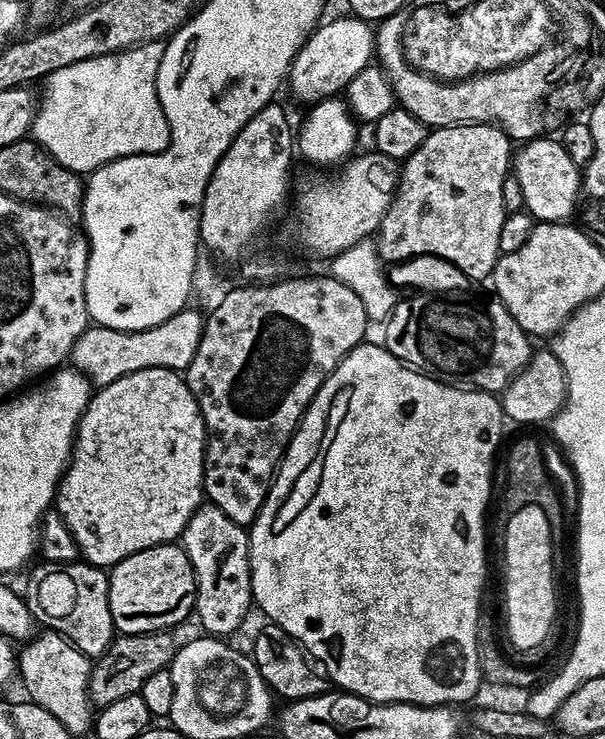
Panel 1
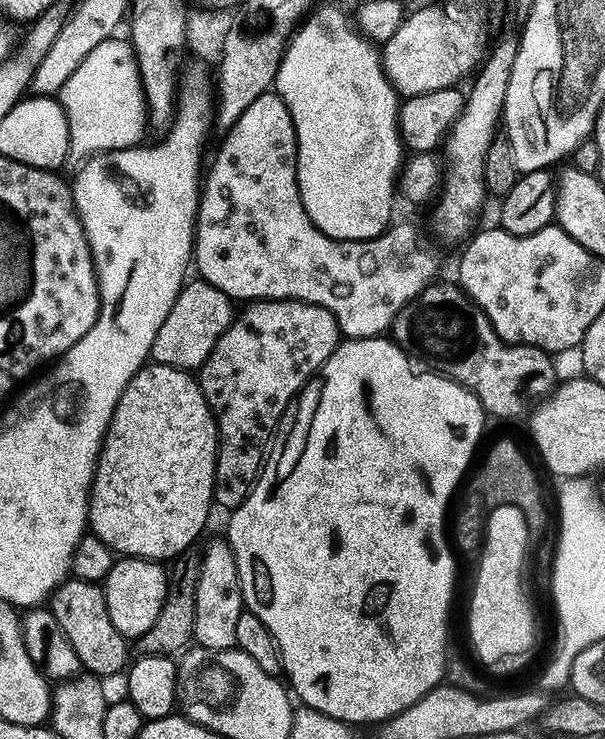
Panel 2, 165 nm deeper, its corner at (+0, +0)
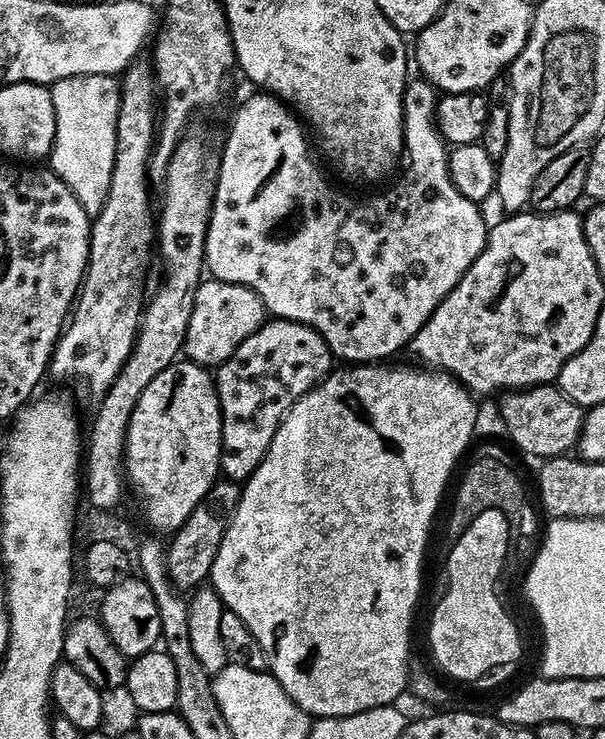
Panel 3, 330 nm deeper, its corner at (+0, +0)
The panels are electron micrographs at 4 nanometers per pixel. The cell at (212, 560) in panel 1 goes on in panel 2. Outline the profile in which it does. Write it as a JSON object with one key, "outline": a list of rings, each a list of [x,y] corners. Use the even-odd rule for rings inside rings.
{"outline":[[[225,539],[212,541],[201,553],[199,582],[197,582],[193,639],[201,647],[212,651],[224,651],[236,645],[235,627],[244,611],[237,563],[232,548]]]}

